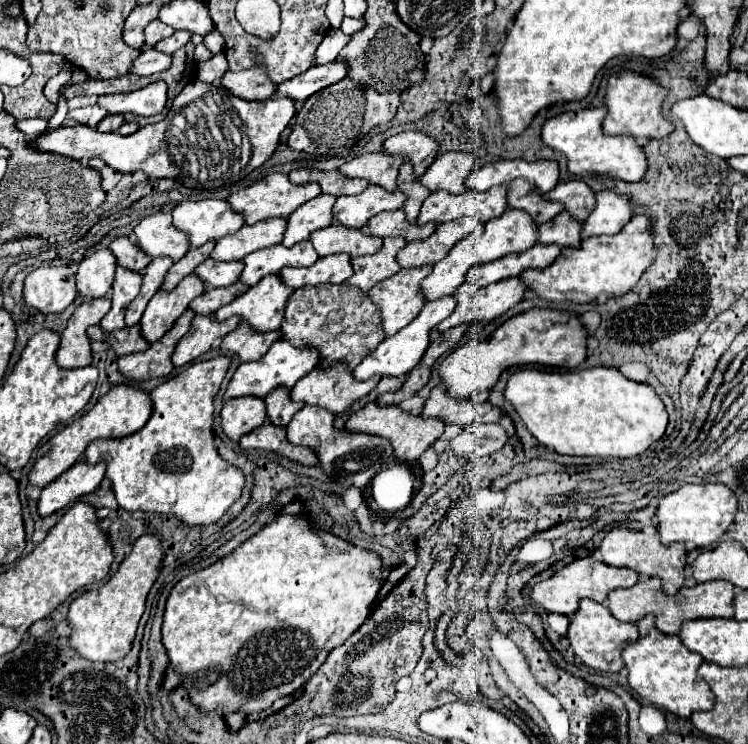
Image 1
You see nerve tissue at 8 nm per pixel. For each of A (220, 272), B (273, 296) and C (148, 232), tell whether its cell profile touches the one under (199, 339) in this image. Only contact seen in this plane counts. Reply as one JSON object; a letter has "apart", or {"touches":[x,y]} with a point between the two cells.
{"A":"apart","B":{"touches":[227,318]},"C":"apart"}

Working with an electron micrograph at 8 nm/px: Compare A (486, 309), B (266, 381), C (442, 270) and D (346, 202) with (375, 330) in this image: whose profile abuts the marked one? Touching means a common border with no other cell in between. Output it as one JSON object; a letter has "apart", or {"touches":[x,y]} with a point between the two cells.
{"A":"apart","B":{"touches":[304,345]},"C":"apart","D":"apart"}

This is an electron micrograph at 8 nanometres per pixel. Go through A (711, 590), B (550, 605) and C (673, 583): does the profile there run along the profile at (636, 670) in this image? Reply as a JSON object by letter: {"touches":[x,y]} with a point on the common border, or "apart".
{"A":{"touches":[656,626]},"B":"apart","C":"apart"}

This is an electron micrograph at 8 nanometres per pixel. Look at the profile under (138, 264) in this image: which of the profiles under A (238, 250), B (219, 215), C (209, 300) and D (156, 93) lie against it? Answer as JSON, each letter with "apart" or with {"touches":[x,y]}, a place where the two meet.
{"A":"apart","B":"apart","C":"apart","D":"apart"}

